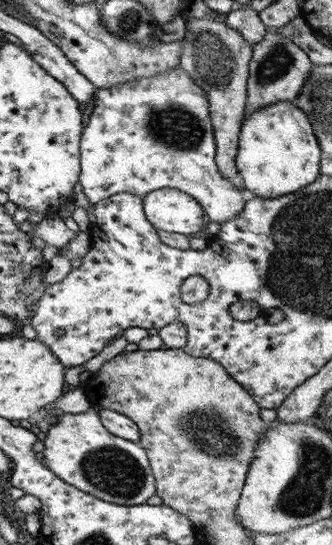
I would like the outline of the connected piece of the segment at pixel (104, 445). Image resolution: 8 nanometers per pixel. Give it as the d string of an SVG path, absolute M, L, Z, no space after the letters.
M91 405L86 412L80 414L64 413L51 420L46 435L40 436L44 445L40 452L43 465L66 484L100 500L124 506L144 504L150 496L155 494L154 479L144 449L136 443L117 438L108 432L100 422L98 410L100 408Z

